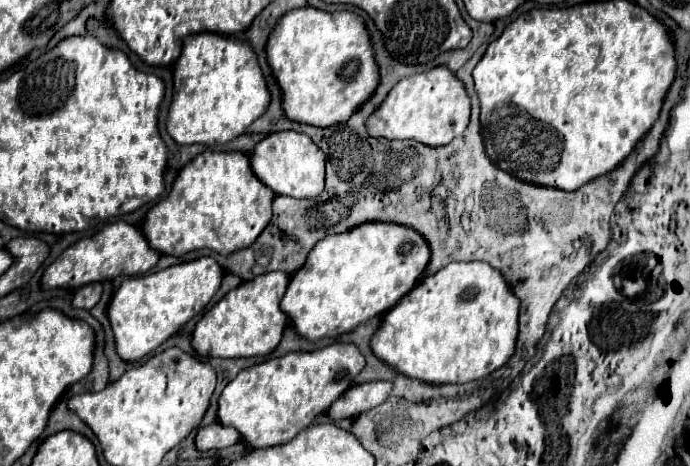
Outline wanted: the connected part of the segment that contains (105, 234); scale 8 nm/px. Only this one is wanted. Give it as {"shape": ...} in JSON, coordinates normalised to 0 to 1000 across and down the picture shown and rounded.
{"shape":[[[170,472],[158,485],[152,485],[146,498],[141,498],[132,511],[120,511],[100,528],[68,579],[65,579],[65,618],[114,618],[117,609],[129,605],[149,605],[149,601],[164,601],[175,588],[181,592],[204,592],[213,588],[219,575],[225,575],[230,558],[230,541],[216,528],[210,515],[207,498],[184,481],[178,472]]]}

